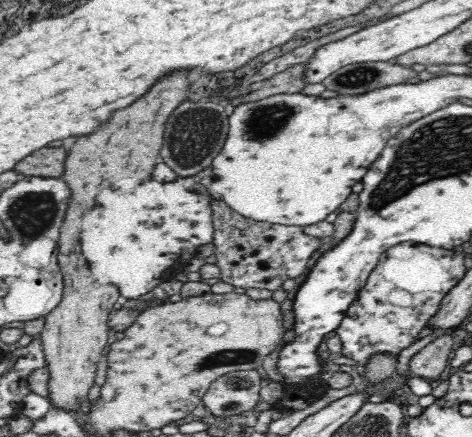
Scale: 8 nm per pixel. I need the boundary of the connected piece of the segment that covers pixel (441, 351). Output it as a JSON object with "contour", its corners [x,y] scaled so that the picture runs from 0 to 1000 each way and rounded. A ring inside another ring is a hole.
{"contour":[[[947,760],[945,767],[926,771],[869,822],[871,851],[905,870],[928,865],[960,815],[956,792],[960,771],[947,767]]]}

